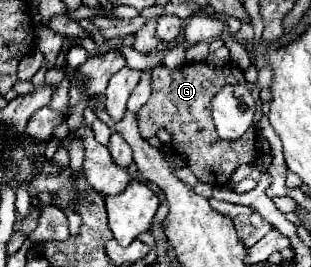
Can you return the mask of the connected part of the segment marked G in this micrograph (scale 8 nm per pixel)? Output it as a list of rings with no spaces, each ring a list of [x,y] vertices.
[[[199,62],[199,64],[183,64],[177,70],[169,70],[167,66],[155,66],[151,70],[151,98],[149,102],[137,112],[137,122],[143,138],[155,136],[157,128],[163,126],[171,134],[171,146],[177,150],[179,156],[185,158],[191,172],[207,184],[223,186],[237,166],[251,164],[259,156],[255,148],[255,134],[257,134],[257,122],[261,118],[261,100],[259,100],[259,84],[249,84],[251,94],[257,100],[257,110],[253,124],[239,140],[221,140],[215,132],[215,124],[211,118],[211,98],[217,90],[225,84],[239,84],[236,78],[241,78],[241,84],[247,84],[243,72],[237,64],[225,64],[221,68],[215,68],[211,64]]]

